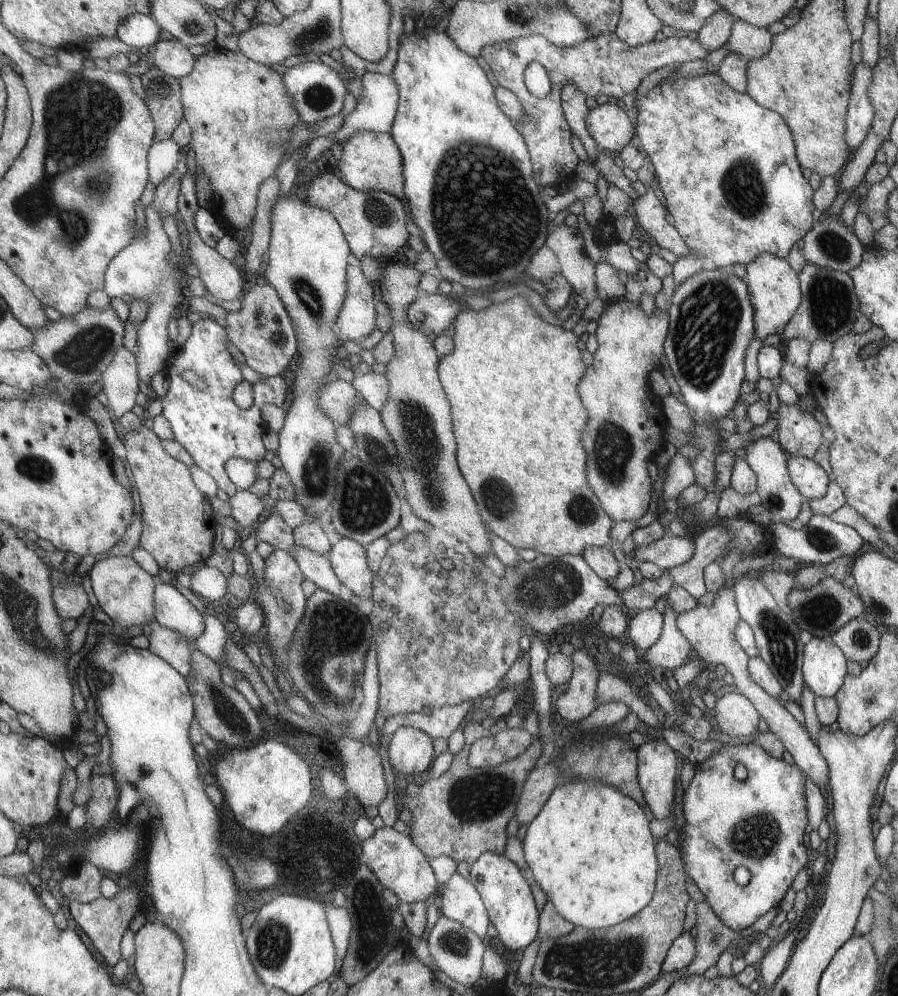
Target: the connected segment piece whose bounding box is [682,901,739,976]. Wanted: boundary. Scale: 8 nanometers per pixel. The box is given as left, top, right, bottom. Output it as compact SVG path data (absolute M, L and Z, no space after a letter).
M706 902L696 905L696 924L692 930L696 936L696 958L682 970L685 976L704 974L710 966L716 965L718 958L730 943L739 937L739 931L728 928Z

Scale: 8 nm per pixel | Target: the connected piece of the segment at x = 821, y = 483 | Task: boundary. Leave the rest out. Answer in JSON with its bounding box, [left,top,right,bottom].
[788,456,831,500]

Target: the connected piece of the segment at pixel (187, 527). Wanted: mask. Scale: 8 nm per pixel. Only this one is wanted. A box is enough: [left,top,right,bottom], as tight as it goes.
[125,425,214,573]

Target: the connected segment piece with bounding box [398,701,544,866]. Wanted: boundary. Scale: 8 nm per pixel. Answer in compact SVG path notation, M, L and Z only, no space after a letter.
M520 701L507 715L500 716L489 730L498 734L505 728L526 728L534 738L526 752L493 767L472 767L468 762L471 756L471 746L476 742L478 734L486 734L488 729L482 724L468 721L464 723L463 734L465 745L454 755L450 767L438 778L429 778L422 784L422 791L416 798L407 794L398 794L399 808L408 808L413 815L414 824L407 830L419 845L420 850L430 860L438 856L448 856L454 862L467 862L471 866L479 860L484 852L490 851L502 855L506 844L506 824L516 814L520 794L523 793L526 774L537 764L544 744L540 740L540 716L534 706Z

